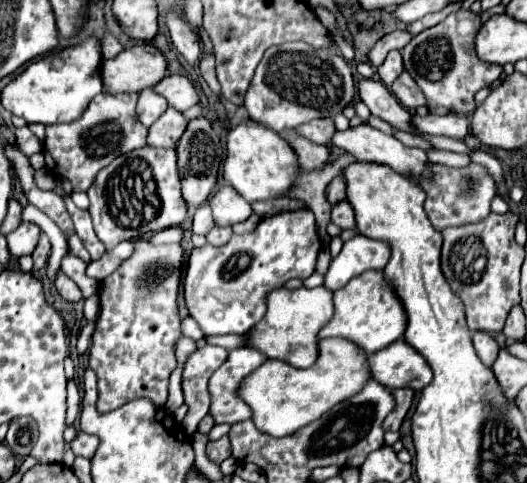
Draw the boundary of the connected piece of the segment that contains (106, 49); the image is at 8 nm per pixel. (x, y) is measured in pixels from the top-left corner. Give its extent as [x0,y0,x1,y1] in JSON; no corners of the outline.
[101,34,123,60]

